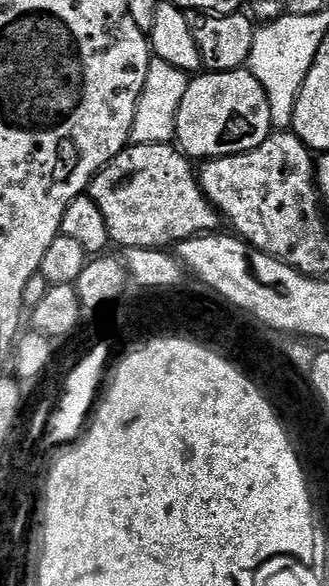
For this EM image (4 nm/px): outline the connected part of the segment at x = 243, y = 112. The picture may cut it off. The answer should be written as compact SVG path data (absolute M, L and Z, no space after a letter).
M246 69L196 74L189 89L185 89L181 109L177 109L177 147L192 161L220 159L252 151L272 133L269 97L265 97L261 81Z

